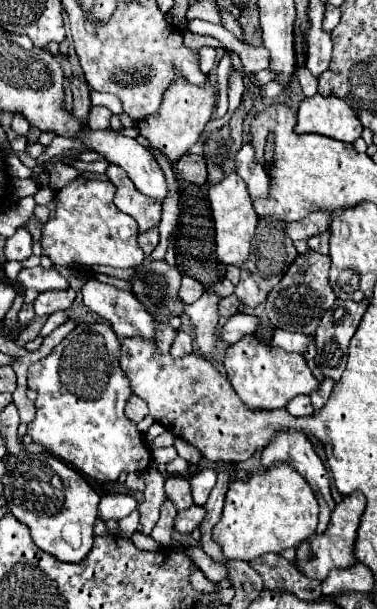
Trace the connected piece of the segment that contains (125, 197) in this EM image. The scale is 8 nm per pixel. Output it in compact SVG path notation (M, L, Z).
M109 165L107 175L109 175L109 181L117 187L115 205L123 213L131 215L137 221L139 233L157 227L159 221L161 221L161 205L159 205L159 201L151 201L151 197L139 193L135 189L133 181L127 177L127 173L121 167Z

